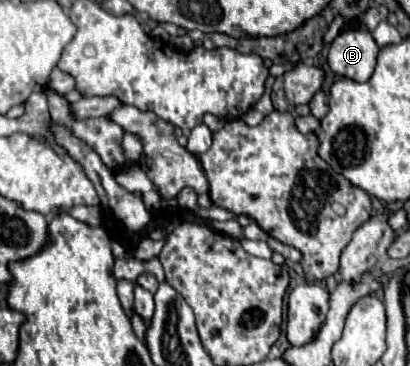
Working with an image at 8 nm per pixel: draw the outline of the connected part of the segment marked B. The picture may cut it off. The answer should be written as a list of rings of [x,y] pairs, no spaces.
[[[345,30],[331,42],[327,64],[337,76],[367,82],[373,74],[377,54],[379,46],[367,30]]]

